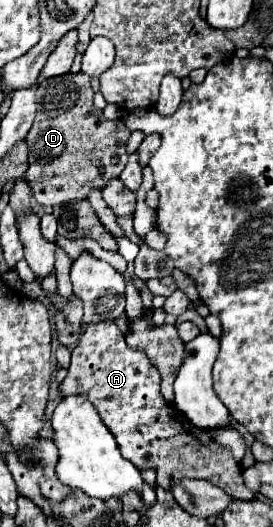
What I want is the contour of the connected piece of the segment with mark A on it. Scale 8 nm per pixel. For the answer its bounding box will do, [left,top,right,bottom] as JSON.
[60,320,254,500]

